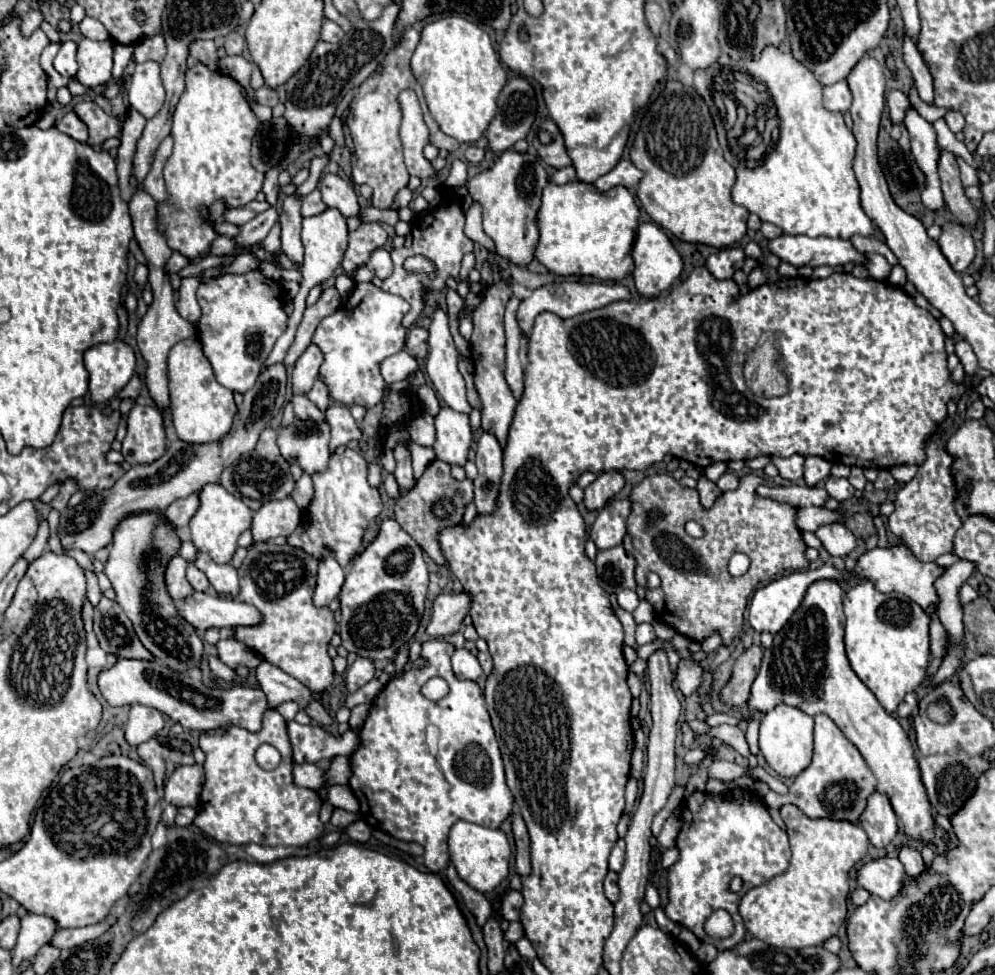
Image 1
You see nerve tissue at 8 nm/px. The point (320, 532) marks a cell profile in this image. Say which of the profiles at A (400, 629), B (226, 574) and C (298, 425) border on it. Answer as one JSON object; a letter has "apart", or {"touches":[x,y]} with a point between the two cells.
{"A":{"touches":[350,559]},"B":"apart","C":{"touches":[325,469]}}

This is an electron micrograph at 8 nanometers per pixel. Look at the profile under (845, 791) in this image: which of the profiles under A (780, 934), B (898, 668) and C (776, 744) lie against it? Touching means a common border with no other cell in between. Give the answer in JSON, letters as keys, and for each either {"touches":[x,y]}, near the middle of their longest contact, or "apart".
{"A":{"touches":[816,817]},"B":"apart","C":{"touches":[812,751]}}

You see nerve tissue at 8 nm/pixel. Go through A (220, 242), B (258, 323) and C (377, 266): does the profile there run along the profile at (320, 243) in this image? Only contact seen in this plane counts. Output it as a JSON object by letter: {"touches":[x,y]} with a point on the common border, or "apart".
{"A":"apart","B":{"touches":[275,342]},"C":"apart"}

